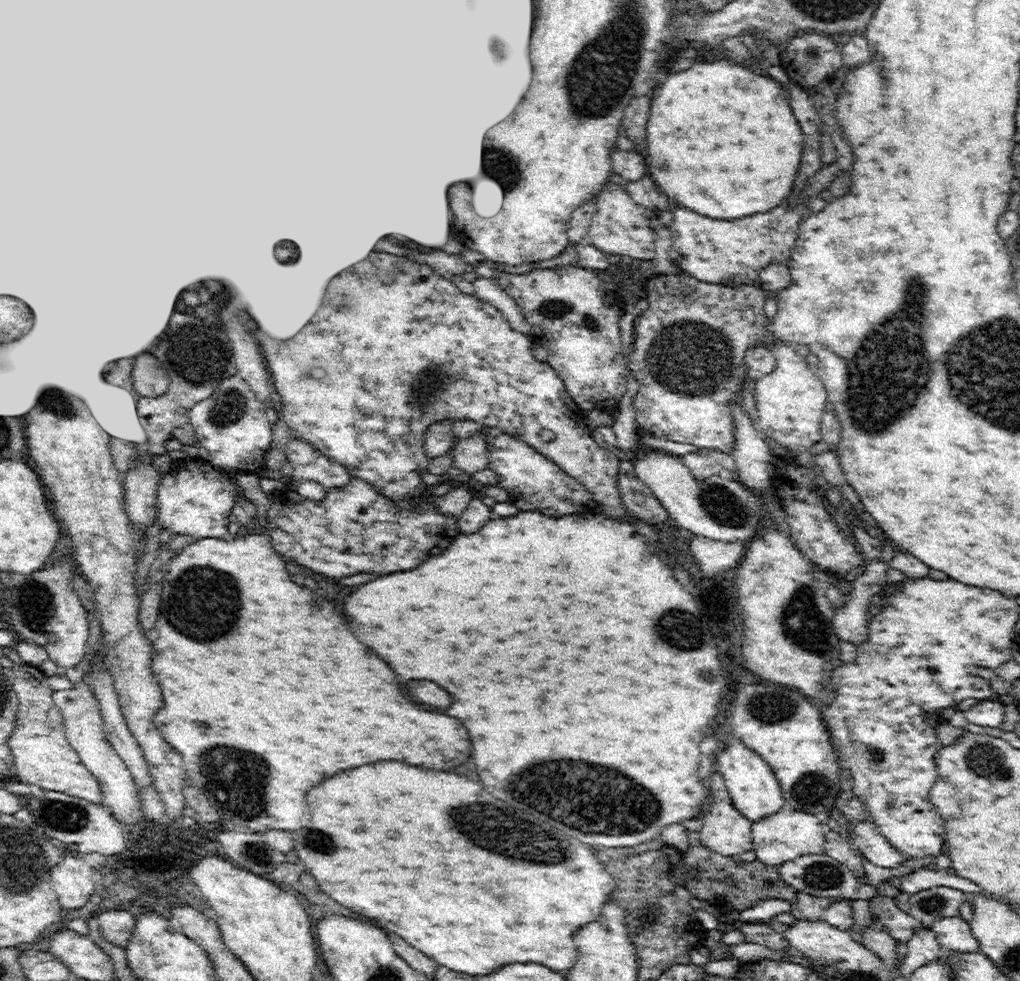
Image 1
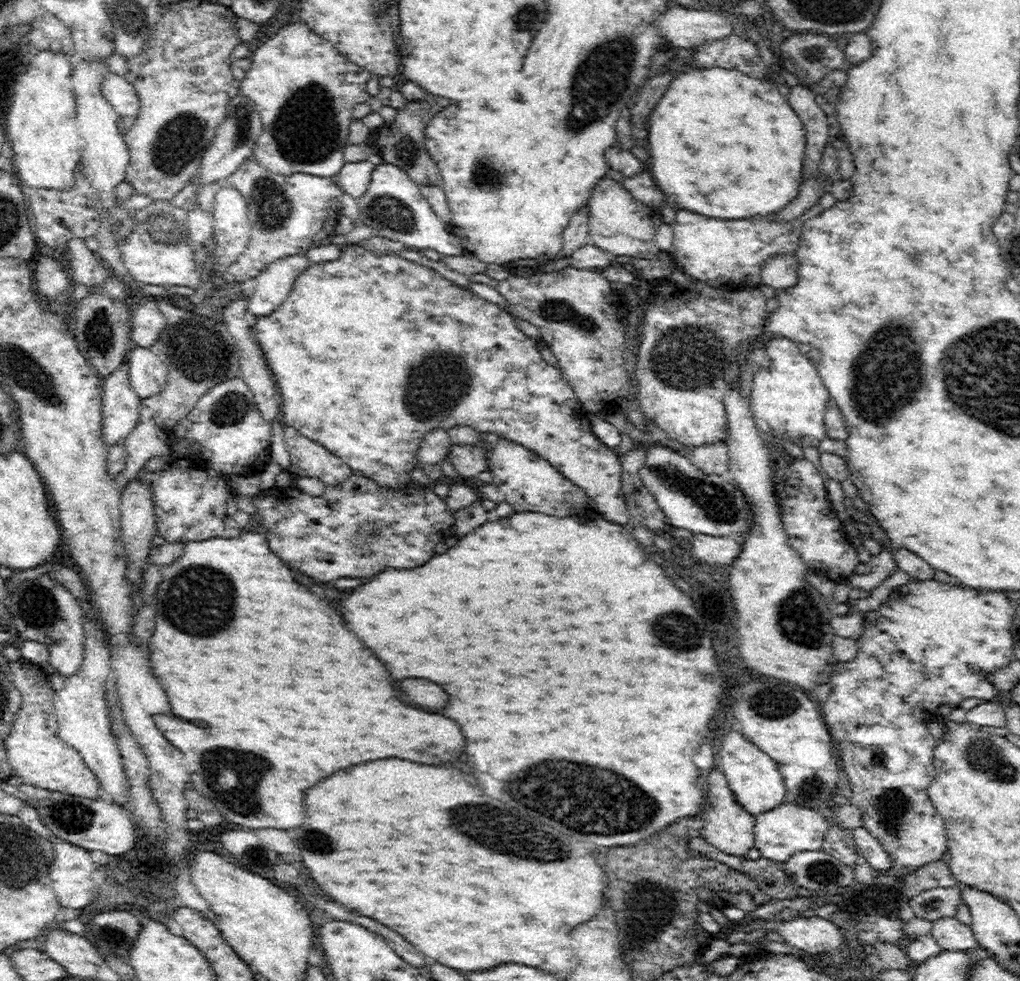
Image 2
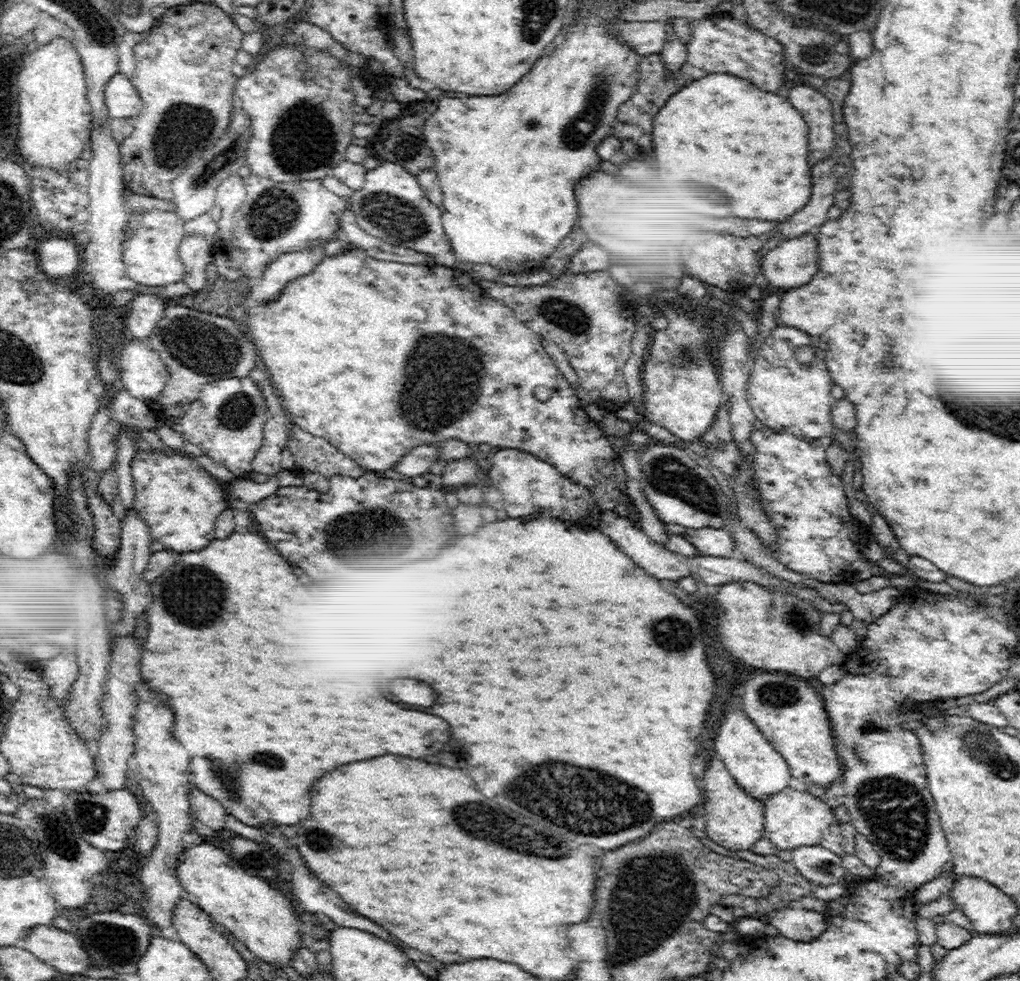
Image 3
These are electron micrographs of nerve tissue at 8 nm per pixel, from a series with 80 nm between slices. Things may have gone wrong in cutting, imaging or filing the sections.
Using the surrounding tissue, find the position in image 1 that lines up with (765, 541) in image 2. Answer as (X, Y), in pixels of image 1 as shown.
(765, 541)

